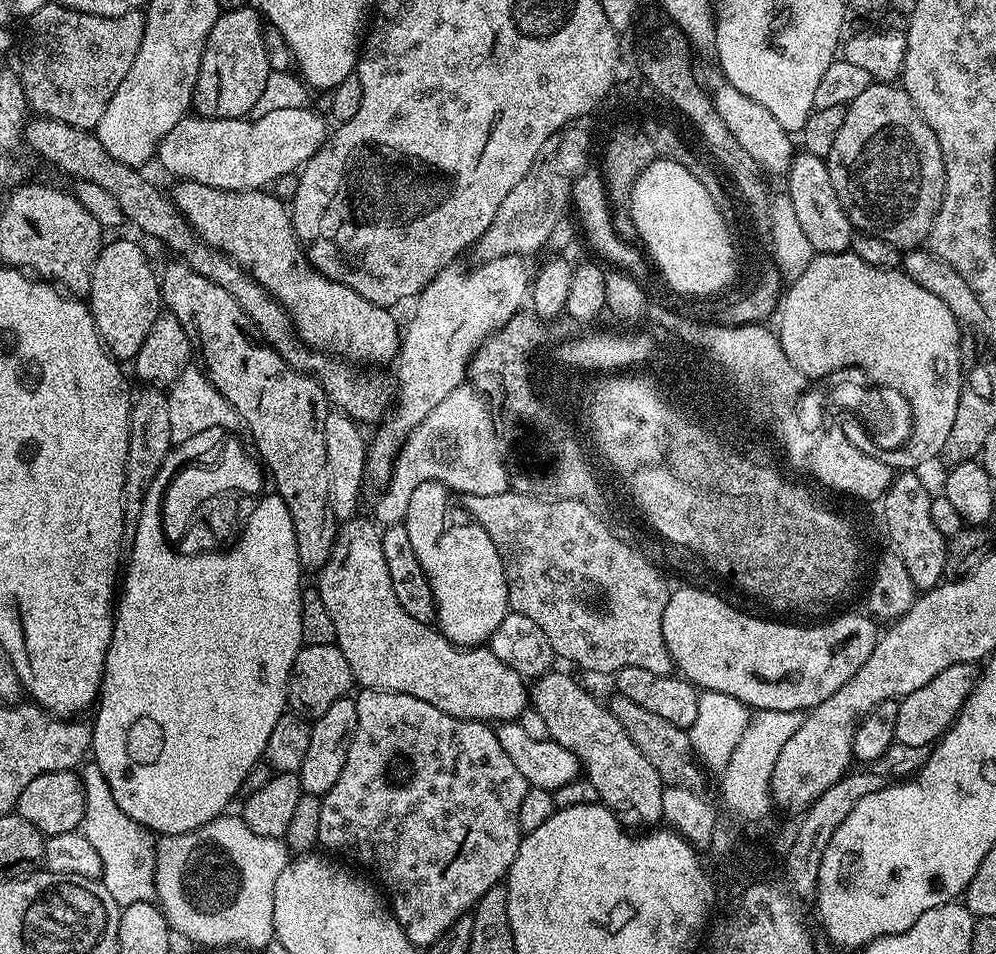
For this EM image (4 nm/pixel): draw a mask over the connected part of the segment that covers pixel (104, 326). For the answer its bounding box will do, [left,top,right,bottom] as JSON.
[86,240,162,362]

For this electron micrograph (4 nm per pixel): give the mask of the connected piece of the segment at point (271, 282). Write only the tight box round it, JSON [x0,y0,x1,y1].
[170,178,402,366]

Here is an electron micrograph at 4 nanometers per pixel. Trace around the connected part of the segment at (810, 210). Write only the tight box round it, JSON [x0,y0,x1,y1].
[786,151,854,254]

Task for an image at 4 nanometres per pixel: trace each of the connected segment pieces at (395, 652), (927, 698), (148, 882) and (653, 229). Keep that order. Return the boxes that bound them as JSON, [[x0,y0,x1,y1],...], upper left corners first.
[[318,519,530,722],[894,664,977,749],[82,762,156,908],[630,158,738,298]]

